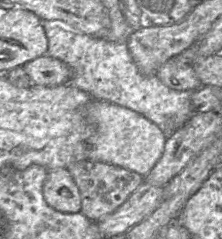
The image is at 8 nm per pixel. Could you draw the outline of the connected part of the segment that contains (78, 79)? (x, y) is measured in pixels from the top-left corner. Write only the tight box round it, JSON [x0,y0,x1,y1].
[41,20,195,138]

